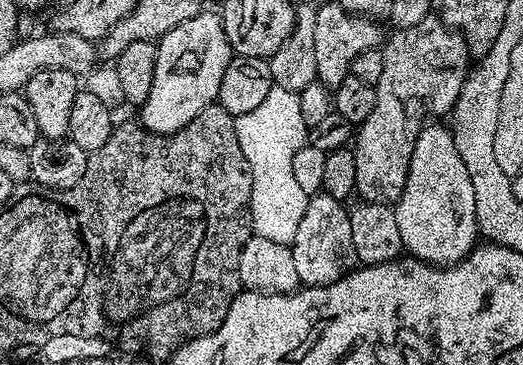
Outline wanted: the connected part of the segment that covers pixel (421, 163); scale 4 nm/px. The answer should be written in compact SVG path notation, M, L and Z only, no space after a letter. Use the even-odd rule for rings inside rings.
M440 123L427 124L416 137L406 187L395 202L394 212L404 249L419 261L446 266L456 264L477 248L478 222L474 183L470 183L470 171L458 155L453 130L436 124Z

